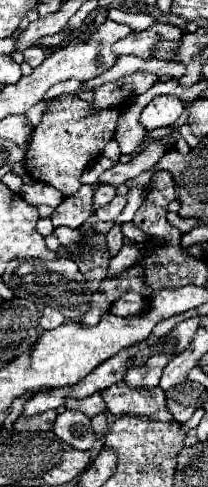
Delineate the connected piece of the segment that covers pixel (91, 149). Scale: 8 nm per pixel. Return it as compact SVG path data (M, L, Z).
M70 92L54 98L34 128L32 144L24 156L26 172L38 182L58 188L64 196L76 194L82 186L80 176L84 168L96 160L104 146L114 138L118 116L118 110L92 112L86 100L72 96Z

